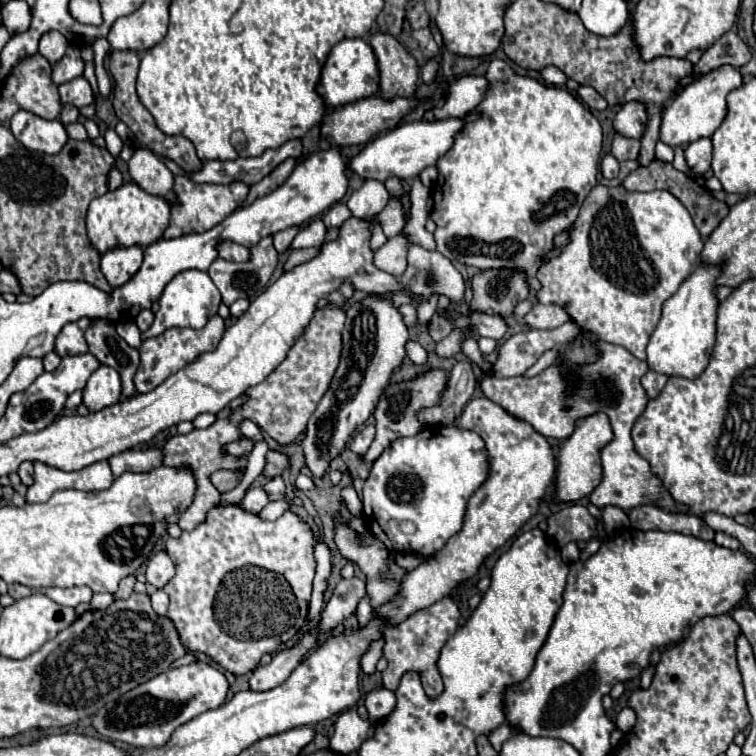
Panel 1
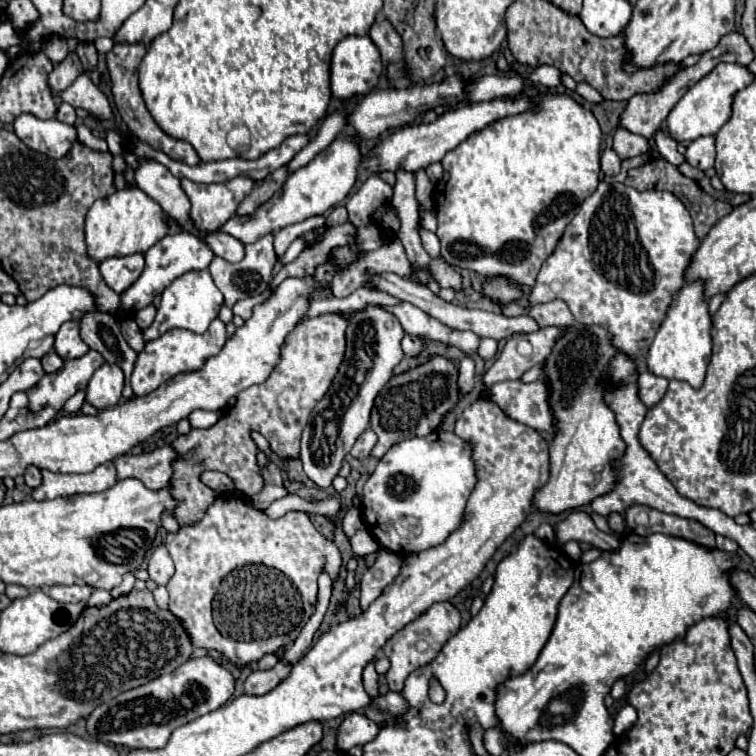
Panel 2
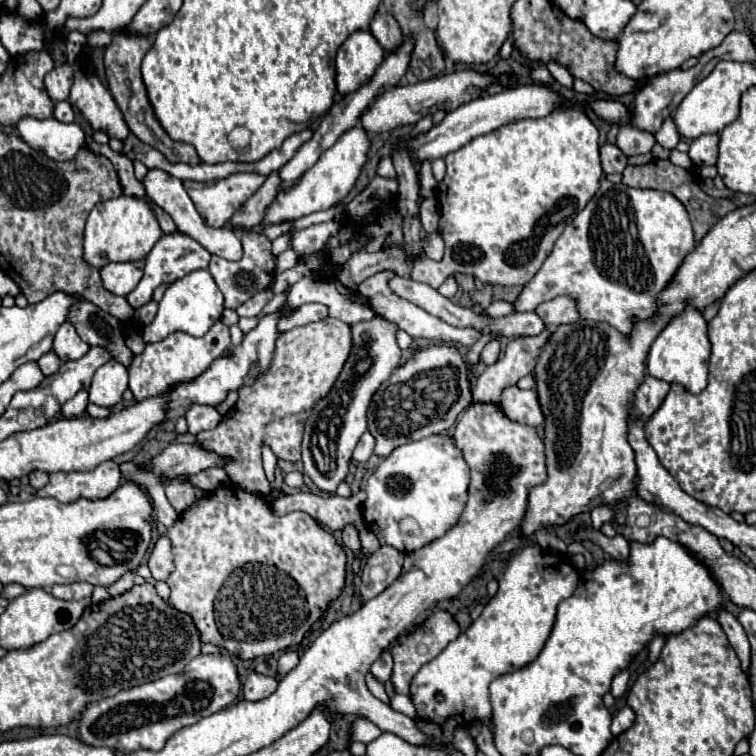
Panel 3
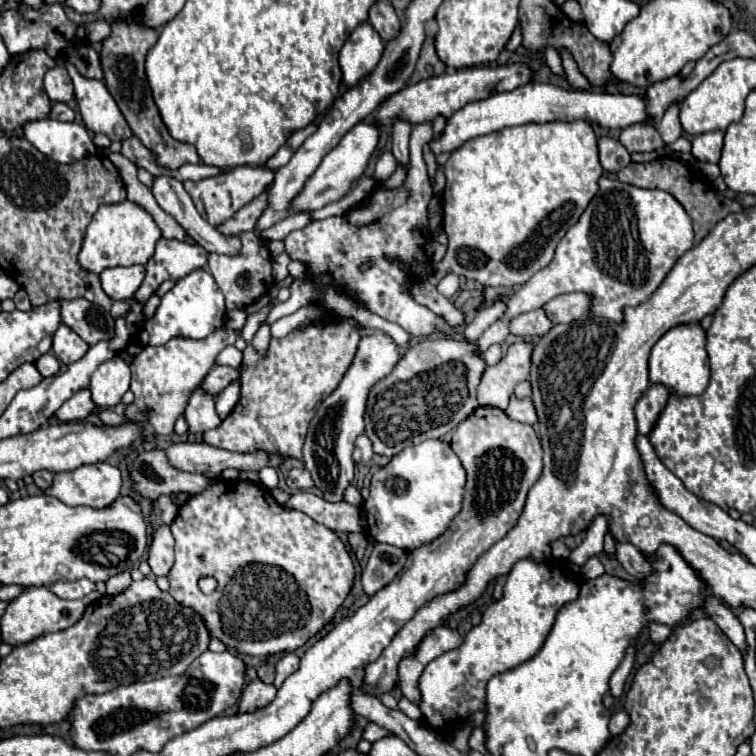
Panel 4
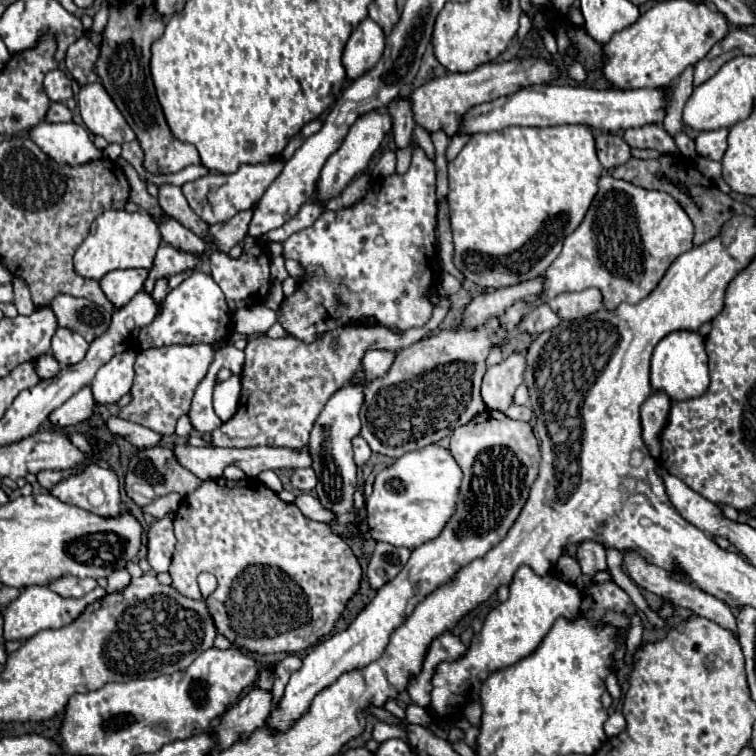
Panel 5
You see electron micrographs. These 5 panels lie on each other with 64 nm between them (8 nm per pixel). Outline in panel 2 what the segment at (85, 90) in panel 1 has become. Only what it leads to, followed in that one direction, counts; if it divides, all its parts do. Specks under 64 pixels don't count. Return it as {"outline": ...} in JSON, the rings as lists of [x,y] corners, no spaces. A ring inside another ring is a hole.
{"outline":[[[82,72],[74,80],[74,84],[62,92],[62,100],[74,108],[84,108],[98,120],[114,120],[114,112],[106,94],[98,84],[92,82],[92,78],[86,72]]]}

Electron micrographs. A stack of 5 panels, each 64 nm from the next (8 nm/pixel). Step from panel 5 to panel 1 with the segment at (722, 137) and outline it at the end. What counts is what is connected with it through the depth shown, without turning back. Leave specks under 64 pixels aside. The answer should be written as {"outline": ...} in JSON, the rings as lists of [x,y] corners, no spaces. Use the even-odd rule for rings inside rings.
{"outline":[[[700,138],[692,144],[688,144],[688,148],[684,152],[684,158],[694,172],[704,174],[712,164],[712,140],[710,138]]]}

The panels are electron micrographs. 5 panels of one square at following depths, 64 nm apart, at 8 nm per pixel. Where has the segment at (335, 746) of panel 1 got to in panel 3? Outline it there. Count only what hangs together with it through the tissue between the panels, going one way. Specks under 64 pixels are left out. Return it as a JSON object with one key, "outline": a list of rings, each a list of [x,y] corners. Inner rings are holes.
{"outline":[[[360,718],[360,720],[356,720],[352,724],[352,740],[368,744],[368,742],[376,740],[380,734],[382,734],[382,730],[376,724],[372,724],[370,720],[366,720],[366,718]]]}

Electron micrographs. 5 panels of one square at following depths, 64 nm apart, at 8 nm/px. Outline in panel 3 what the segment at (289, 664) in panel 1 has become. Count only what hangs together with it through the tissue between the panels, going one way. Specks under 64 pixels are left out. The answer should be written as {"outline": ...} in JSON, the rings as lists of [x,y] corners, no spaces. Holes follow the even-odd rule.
{"outline":[[[250,674],[248,680],[244,682],[242,686],[242,694],[244,694],[244,700],[250,700],[250,702],[258,702],[262,698],[268,698],[270,694],[274,694],[278,682],[272,678],[272,676],[262,676],[262,674]]]}

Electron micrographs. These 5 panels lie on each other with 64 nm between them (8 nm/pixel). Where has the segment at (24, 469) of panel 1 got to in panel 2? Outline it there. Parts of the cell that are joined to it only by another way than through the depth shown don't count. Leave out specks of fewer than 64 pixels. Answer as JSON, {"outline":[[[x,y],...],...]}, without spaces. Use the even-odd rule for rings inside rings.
{"outline":[[[30,466],[30,468],[26,470],[26,474],[24,474],[24,480],[26,480],[26,484],[28,484],[30,488],[38,488],[38,486],[42,484],[42,472],[40,472],[36,466]]]}

